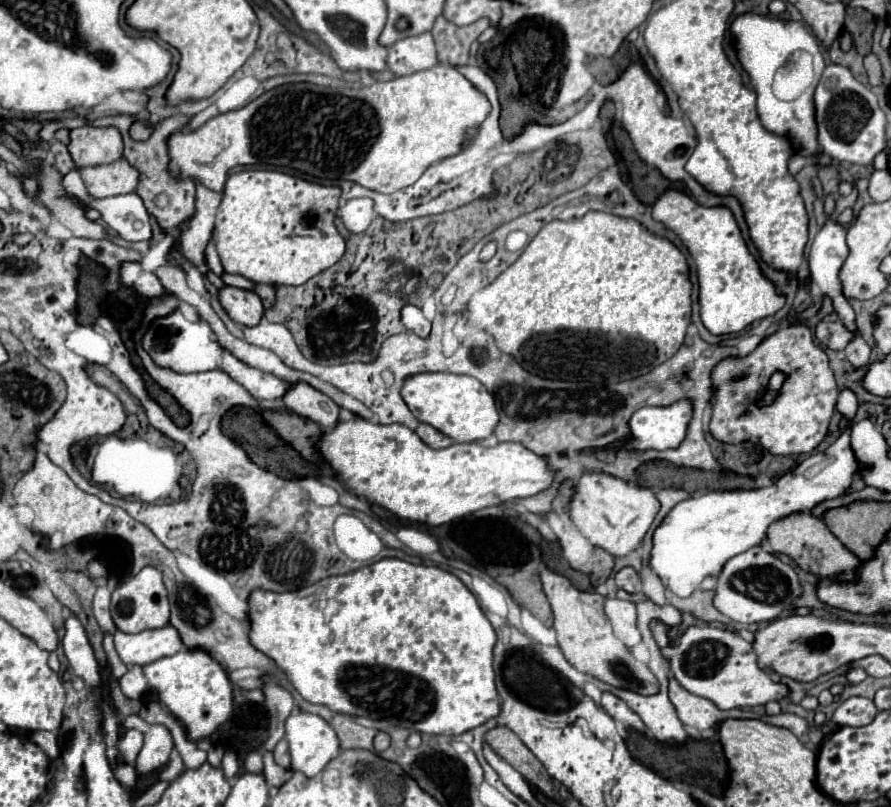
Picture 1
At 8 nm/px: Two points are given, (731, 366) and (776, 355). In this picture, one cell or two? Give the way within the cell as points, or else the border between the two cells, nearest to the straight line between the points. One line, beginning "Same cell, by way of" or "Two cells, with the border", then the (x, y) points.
Same cell, by way of (754, 356), (771, 350)

